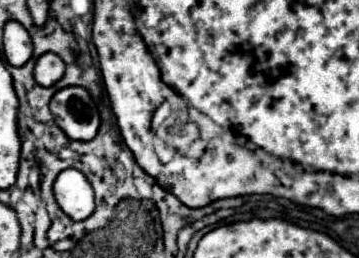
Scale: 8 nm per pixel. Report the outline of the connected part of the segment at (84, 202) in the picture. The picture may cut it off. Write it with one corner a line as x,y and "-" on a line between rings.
62,170
54,182
54,196
72,220
86,220
94,212
94,190
80,170

